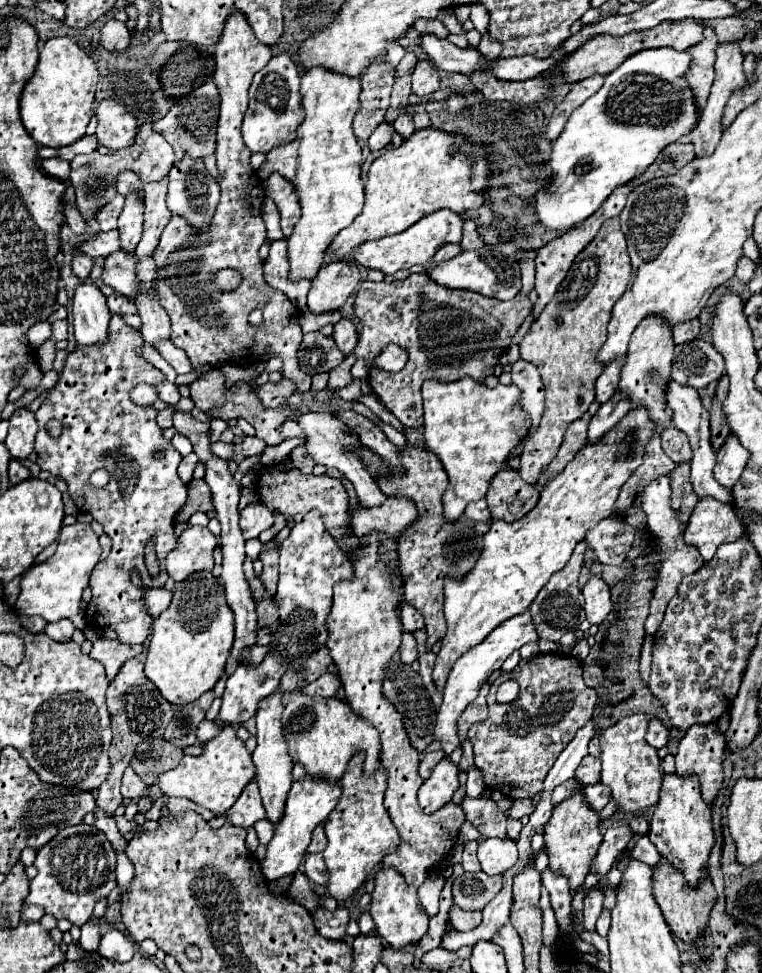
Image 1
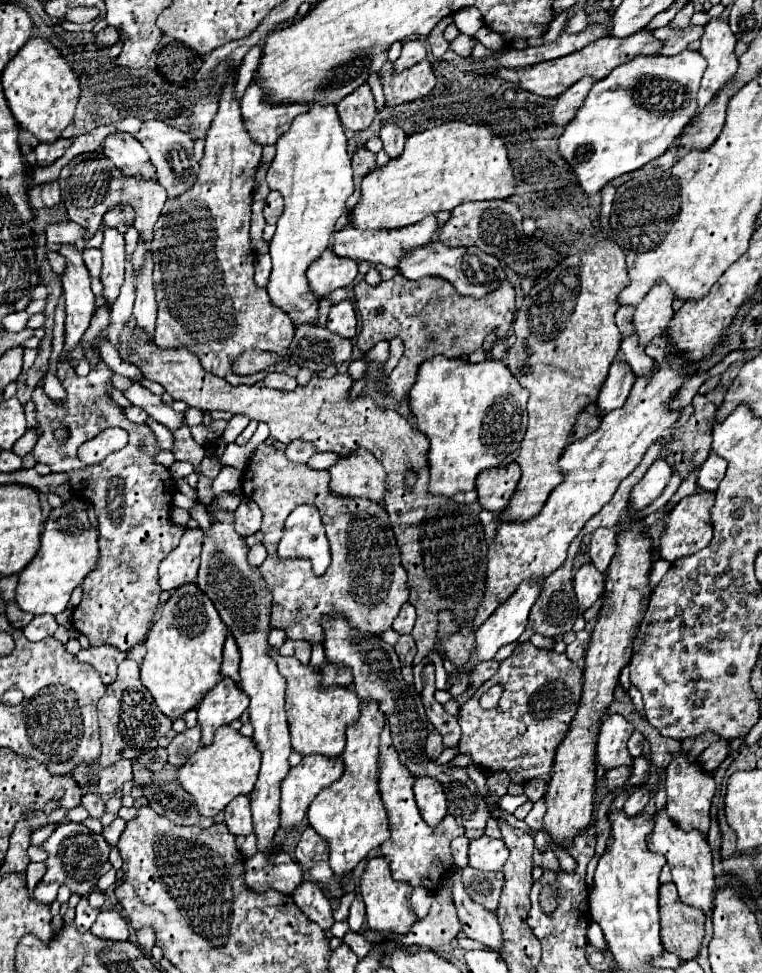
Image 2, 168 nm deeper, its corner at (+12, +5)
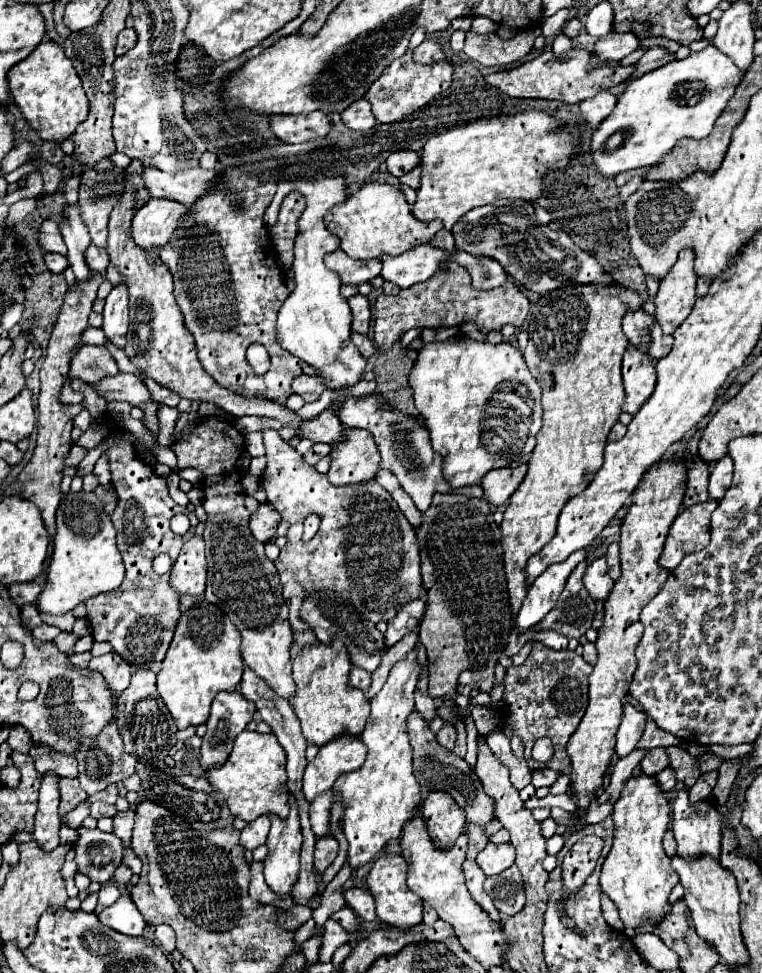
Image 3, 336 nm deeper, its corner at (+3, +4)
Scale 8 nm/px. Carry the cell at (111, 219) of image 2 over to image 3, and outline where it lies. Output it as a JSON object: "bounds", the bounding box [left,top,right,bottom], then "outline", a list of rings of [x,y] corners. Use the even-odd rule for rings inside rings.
{"bounds":[130,199,186,249],"outline":[[[148,199],[148,203],[136,211],[130,235],[140,247],[154,245],[160,249],[172,239],[172,233],[178,227],[178,217],[184,211],[186,207],[182,203],[170,199]]]}

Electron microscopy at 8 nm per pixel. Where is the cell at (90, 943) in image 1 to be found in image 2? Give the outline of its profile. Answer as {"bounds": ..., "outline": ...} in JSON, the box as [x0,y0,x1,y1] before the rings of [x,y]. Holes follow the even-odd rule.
{"bounds":[75,896,101,930],"outline":[[[83,896],[81,902],[75,908],[75,926],[79,930],[89,930],[93,926],[93,922],[95,922],[95,918],[97,918],[99,912],[101,912],[101,908],[93,908],[89,904],[89,900]]]}

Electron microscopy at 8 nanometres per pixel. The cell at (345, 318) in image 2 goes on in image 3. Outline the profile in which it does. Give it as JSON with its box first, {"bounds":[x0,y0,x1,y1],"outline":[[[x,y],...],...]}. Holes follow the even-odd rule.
{"bounds":[348,295,370,333],"outline":[[[354,295],[348,299],[352,311],[352,331],[368,333],[370,327],[370,305],[364,295]]]}

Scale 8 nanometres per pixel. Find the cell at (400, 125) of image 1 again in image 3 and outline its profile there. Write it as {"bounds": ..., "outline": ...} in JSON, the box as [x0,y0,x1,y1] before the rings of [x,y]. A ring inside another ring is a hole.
{"bounds":[386,149,420,177],"outline":[[[402,149],[402,151],[392,151],[392,153],[388,155],[388,159],[386,159],[386,167],[388,167],[388,171],[390,171],[392,175],[400,177],[402,173],[414,169],[416,163],[418,163],[418,159],[420,159],[420,157],[418,157],[416,151],[406,151],[406,149]]]}

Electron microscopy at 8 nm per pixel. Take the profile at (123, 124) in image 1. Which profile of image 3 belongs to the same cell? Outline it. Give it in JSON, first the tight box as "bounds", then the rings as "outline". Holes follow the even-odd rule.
{"bounds":[140,165,216,205],"outline":[[[142,165],[140,173],[150,197],[172,199],[184,205],[192,205],[196,199],[200,199],[200,195],[204,195],[204,189],[210,185],[214,175],[216,171],[206,171],[200,167],[170,175],[152,165]]]}

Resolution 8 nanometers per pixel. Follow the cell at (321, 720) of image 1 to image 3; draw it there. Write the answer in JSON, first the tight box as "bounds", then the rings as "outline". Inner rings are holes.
{"bounds":[290,639,370,747],"outline":[[[332,639],[332,645],[314,643],[292,661],[292,677],[298,689],[296,699],[292,699],[290,705],[300,719],[302,735],[308,743],[322,747],[344,733],[356,737],[364,729],[370,701],[360,689],[352,687],[346,681],[350,669],[352,665],[348,659],[348,651],[338,639]]]}

